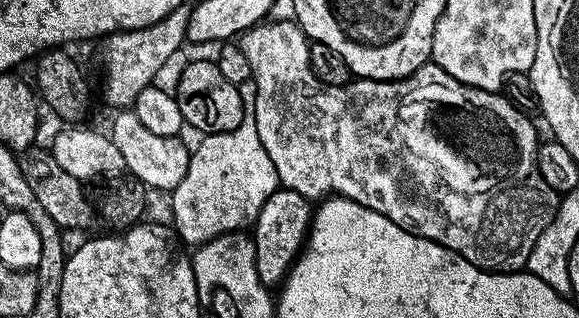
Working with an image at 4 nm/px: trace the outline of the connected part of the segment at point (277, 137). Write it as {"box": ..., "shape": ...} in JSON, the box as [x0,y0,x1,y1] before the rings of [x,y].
{"box":[239,20,561,273],"shape":[[[296,20],[274,21],[254,25],[246,33],[239,37],[239,44],[243,55],[251,63],[253,72],[252,81],[257,85],[257,99],[263,106],[269,105],[269,109],[257,107],[252,110],[251,116],[255,119],[255,127],[259,131],[259,143],[263,143],[263,151],[271,155],[271,163],[275,163],[278,182],[284,188],[291,191],[299,191],[299,195],[310,199],[324,199],[333,194],[351,199],[371,211],[379,211],[379,215],[387,215],[387,219],[394,221],[399,227],[416,233],[419,237],[426,237],[428,241],[439,243],[467,259],[475,267],[487,269],[495,273],[515,273],[524,270],[529,264],[529,256],[539,243],[539,235],[555,219],[558,207],[561,206],[561,197],[543,179],[543,175],[537,169],[537,129],[533,126],[534,118],[517,109],[508,96],[488,89],[476,89],[470,85],[459,83],[443,67],[426,63],[414,71],[412,77],[406,77],[399,81],[370,81],[358,80],[347,85],[331,85],[328,88],[311,71],[311,59],[309,58],[310,40]]]}

